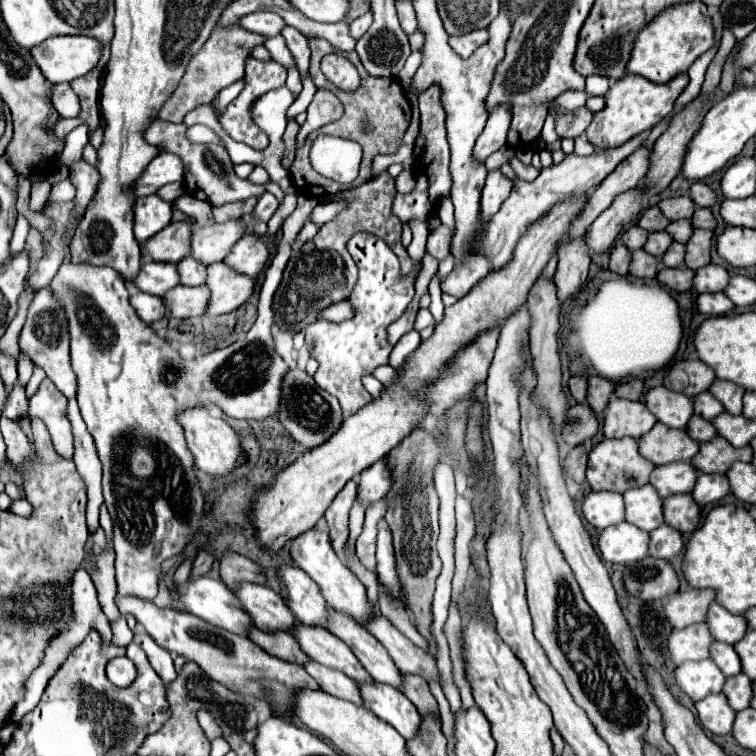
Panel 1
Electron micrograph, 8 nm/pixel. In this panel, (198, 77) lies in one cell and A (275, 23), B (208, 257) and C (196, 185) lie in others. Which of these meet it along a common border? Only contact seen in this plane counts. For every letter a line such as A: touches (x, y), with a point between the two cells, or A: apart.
A: touches (250, 31)
B: apart
C: touches (169, 121)

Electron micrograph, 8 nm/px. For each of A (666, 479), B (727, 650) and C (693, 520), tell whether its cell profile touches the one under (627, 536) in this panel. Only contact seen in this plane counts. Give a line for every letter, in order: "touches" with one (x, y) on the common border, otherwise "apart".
A: apart
B: apart
C: apart

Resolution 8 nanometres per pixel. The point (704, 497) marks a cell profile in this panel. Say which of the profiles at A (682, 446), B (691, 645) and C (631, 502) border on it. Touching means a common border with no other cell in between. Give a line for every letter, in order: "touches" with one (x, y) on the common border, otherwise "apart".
A: apart
B: apart
C: apart

